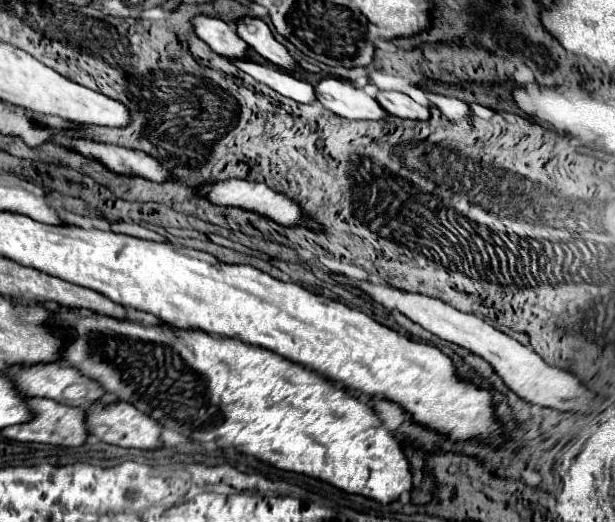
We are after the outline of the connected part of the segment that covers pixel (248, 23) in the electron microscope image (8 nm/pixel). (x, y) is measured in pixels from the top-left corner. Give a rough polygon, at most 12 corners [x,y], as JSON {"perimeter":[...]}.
{"perimeter":[[240,17],[236,31],[258,55],[288,71],[296,61],[268,25]]}

